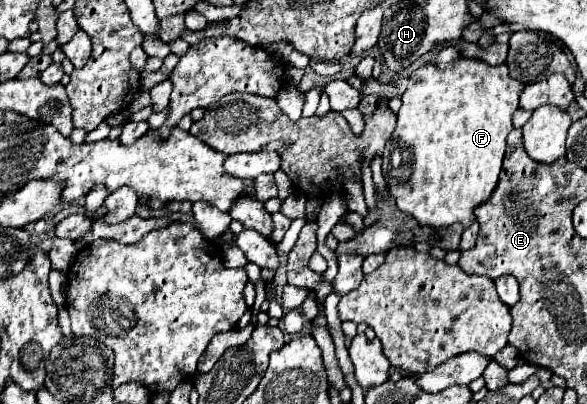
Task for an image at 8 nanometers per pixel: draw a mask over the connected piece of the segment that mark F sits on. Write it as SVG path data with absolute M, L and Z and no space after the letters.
M460 56L448 68L440 70L436 64L418 68L402 94L402 108L396 114L398 122L382 152L384 180L396 206L418 222L440 228L460 222L464 228L474 222L474 208L488 202L502 168L506 136L514 130L512 114L518 108L518 96L524 84L510 76L506 64L490 66L478 58Z

